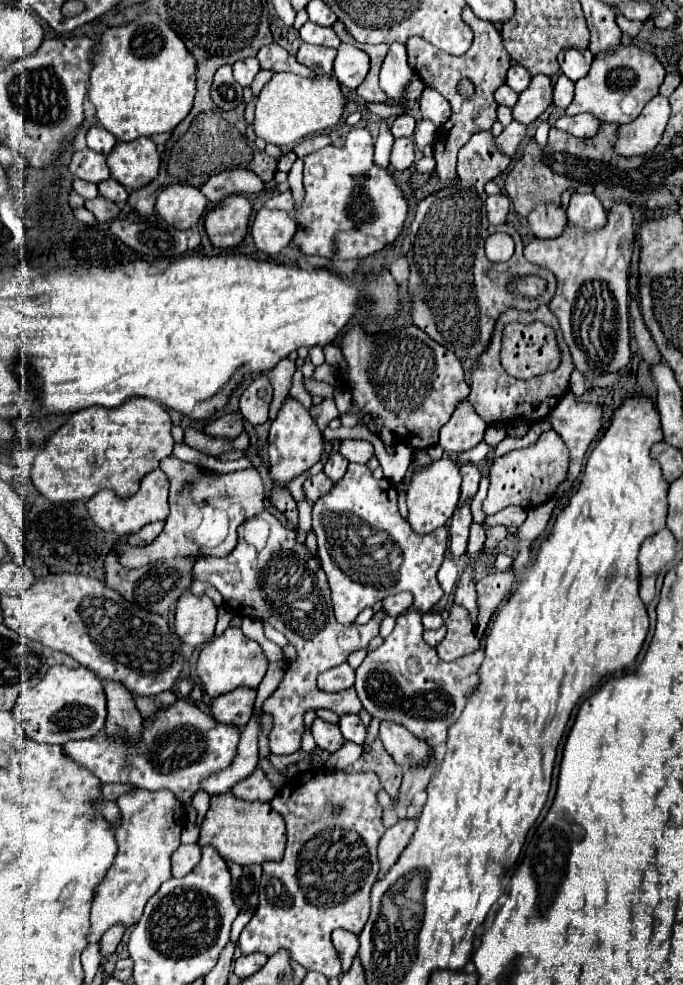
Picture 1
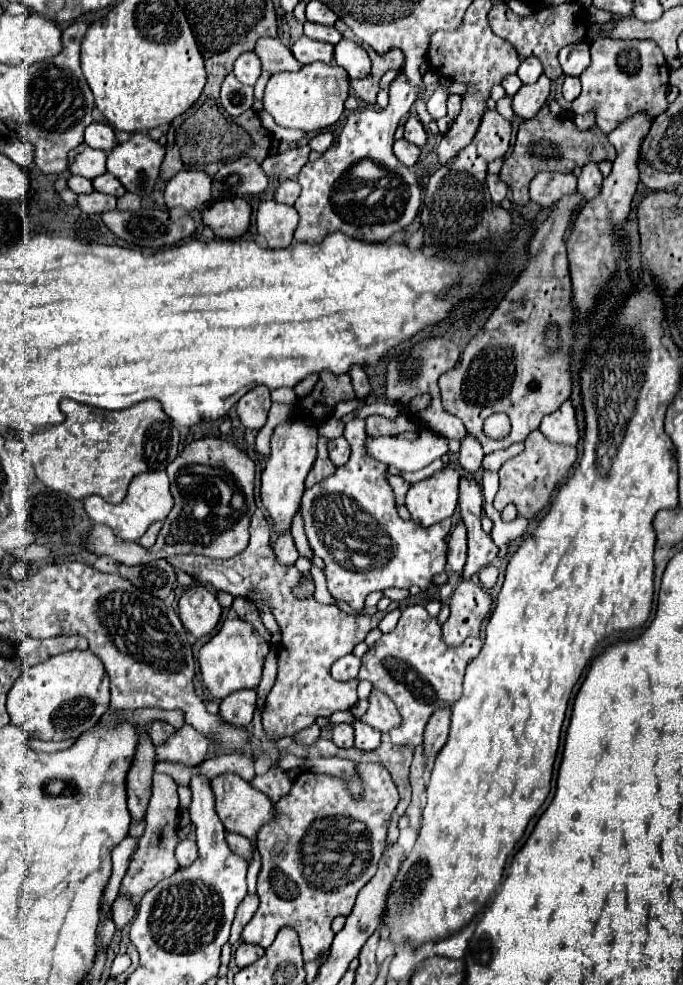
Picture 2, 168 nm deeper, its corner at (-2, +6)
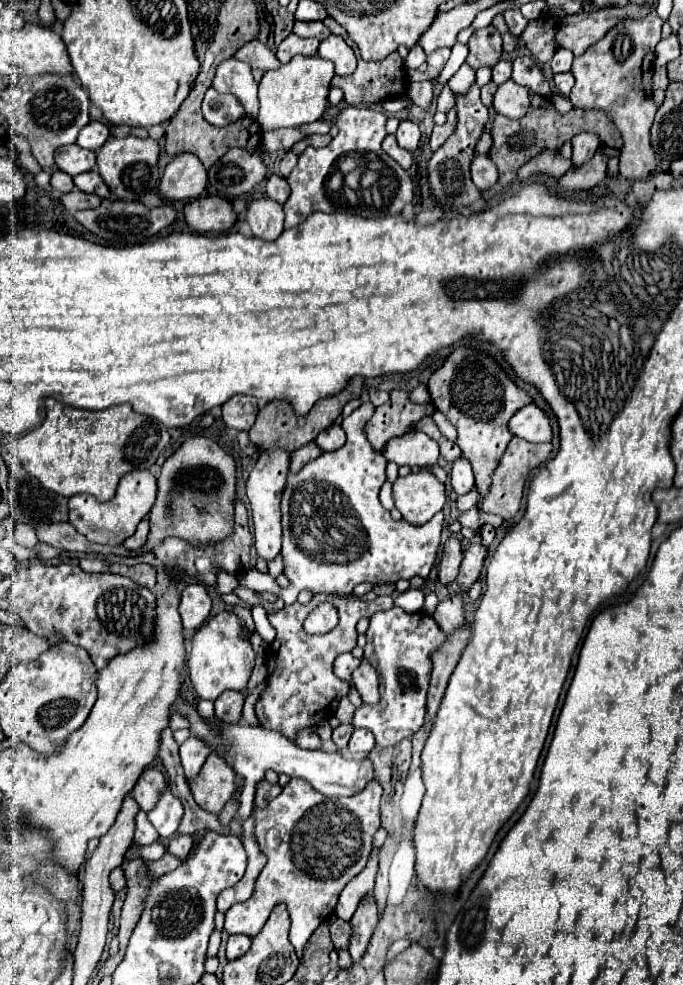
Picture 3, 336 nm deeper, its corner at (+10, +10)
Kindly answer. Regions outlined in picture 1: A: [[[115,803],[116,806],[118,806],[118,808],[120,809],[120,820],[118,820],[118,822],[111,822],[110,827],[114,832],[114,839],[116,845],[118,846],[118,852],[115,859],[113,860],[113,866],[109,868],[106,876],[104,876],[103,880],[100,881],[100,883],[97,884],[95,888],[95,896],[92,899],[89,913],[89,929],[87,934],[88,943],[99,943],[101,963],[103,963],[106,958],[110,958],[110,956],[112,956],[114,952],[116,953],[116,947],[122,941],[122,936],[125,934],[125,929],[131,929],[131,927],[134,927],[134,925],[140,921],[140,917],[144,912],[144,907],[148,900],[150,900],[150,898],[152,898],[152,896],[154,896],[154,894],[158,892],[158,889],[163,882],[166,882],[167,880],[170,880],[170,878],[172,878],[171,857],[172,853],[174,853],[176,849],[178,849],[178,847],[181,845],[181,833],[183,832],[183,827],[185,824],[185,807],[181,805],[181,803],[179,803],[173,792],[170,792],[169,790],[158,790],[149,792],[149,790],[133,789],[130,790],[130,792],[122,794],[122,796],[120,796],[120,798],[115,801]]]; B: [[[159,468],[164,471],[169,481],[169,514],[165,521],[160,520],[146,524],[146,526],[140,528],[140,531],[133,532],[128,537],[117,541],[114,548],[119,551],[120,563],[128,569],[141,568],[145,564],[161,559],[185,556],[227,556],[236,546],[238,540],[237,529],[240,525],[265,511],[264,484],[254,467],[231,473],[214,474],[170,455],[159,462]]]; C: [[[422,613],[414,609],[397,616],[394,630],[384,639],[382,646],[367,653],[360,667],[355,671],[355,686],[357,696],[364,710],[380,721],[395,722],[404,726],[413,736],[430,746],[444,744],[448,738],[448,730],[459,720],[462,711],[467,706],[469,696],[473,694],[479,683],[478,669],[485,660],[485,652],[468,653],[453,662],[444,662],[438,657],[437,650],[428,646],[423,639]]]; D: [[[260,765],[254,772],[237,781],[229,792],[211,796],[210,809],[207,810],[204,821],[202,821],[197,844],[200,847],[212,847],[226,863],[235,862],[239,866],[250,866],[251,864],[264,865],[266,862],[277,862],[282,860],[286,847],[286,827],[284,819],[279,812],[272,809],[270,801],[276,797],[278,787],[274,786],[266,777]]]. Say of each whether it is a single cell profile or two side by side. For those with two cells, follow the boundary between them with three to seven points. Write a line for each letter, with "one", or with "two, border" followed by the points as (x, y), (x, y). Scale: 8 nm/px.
A: two, border (124, 929), (121, 924), (110, 927), (100, 937), (99, 942)
B: two, border (165, 521), (159, 534), (146, 545), (135, 546), (122, 539)
C: one
D: two, border (229, 792), (247, 801), (258, 800), (269, 803)

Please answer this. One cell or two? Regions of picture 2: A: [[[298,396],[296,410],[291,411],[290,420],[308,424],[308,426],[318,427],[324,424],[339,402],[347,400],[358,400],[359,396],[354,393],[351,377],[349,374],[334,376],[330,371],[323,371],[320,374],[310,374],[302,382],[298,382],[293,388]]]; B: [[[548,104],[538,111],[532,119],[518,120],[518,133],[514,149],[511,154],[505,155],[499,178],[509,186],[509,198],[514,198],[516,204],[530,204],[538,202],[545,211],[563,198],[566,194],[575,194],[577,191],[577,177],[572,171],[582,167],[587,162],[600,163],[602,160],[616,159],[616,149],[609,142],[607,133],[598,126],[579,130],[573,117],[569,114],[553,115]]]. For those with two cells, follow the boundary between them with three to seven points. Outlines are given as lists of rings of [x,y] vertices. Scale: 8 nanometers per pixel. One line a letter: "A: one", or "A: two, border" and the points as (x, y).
A: two, border (319, 374), (311, 390), (298, 398)
B: two, border (571, 172), (540, 171), (528, 185), (528, 200), (530, 202)

